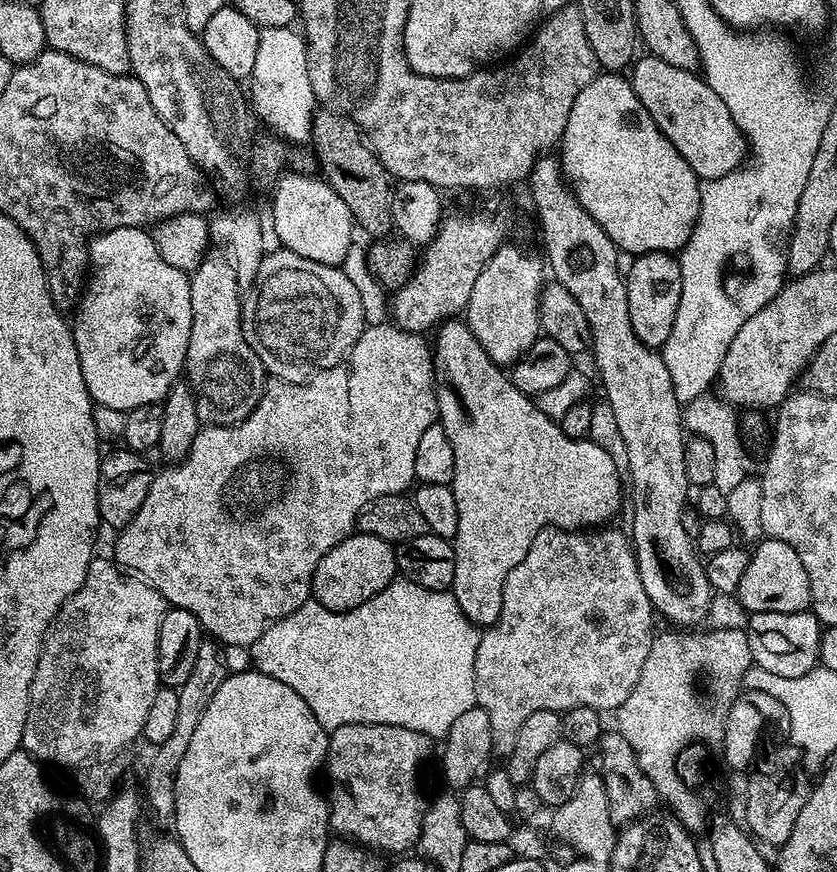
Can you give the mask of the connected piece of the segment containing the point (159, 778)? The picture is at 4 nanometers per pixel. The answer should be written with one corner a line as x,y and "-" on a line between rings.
201,639
198,646
198,658
194,658
194,670
190,670
190,678
182,682
178,689
178,719
174,721
174,730
166,742
155,745
152,761
148,764
148,773
144,776
142,800
152,807
156,820
160,824
171,825
176,818
176,771
182,766
182,757
186,754
186,746
190,746
190,738
194,734
202,714
206,714
206,706
210,706
210,698
222,686
230,673
224,669
224,657
221,649
211,639

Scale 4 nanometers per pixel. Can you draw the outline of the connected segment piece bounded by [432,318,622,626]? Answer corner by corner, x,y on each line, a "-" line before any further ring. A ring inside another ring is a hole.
463,319
444,321
434,335
436,411
438,423
446,430
446,438
450,438
450,447
454,449
454,478
450,487
458,506
458,534
452,541
454,582
450,591
471,624
491,626
496,623
506,578
526,558
530,542
544,528
592,530
607,525
620,508
622,472
602,446
587,438
570,438
540,408
532,412
535,399
514,386
511,375
482,350

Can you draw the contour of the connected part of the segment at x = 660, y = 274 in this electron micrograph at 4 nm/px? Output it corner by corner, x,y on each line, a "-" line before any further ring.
642,252
635,257
632,265
627,265
626,298
630,306
630,326
634,326
634,334
638,334
638,342
653,350
663,349
670,338
670,330
674,330
674,318
678,314
678,302
682,298
682,270
680,261
675,255
666,252

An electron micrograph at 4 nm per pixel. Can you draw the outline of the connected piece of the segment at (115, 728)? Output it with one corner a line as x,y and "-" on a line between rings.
93,559
86,574
86,582
82,582
79,590
58,610
58,614
48,625
48,633
44,636
44,645
38,658
38,666
34,670
34,678
28,691
26,726
20,743
23,751
35,756
41,762
47,762
49,765
52,763
79,766
87,764
89,760
98,760
106,756
113,756
115,752
125,751
131,740
137,739
139,741
141,739
146,726
146,714
150,714
150,705
152,705
154,694
162,687
160,671
158,670
158,634
166,611
166,601
162,598
162,594
158,594
158,590
151,588
139,576
121,570
111,559
108,560

